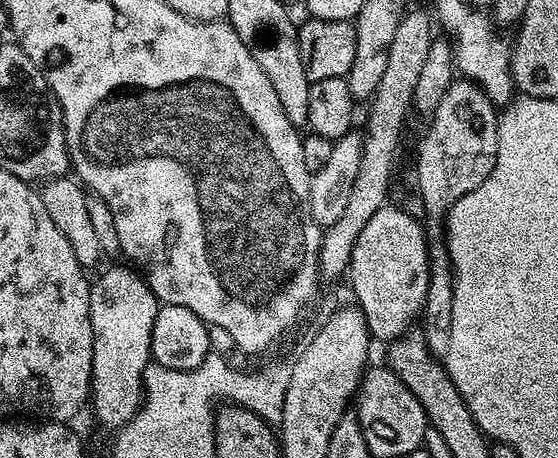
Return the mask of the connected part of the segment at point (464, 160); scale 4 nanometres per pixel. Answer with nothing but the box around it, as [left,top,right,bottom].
[415,79,499,359]

